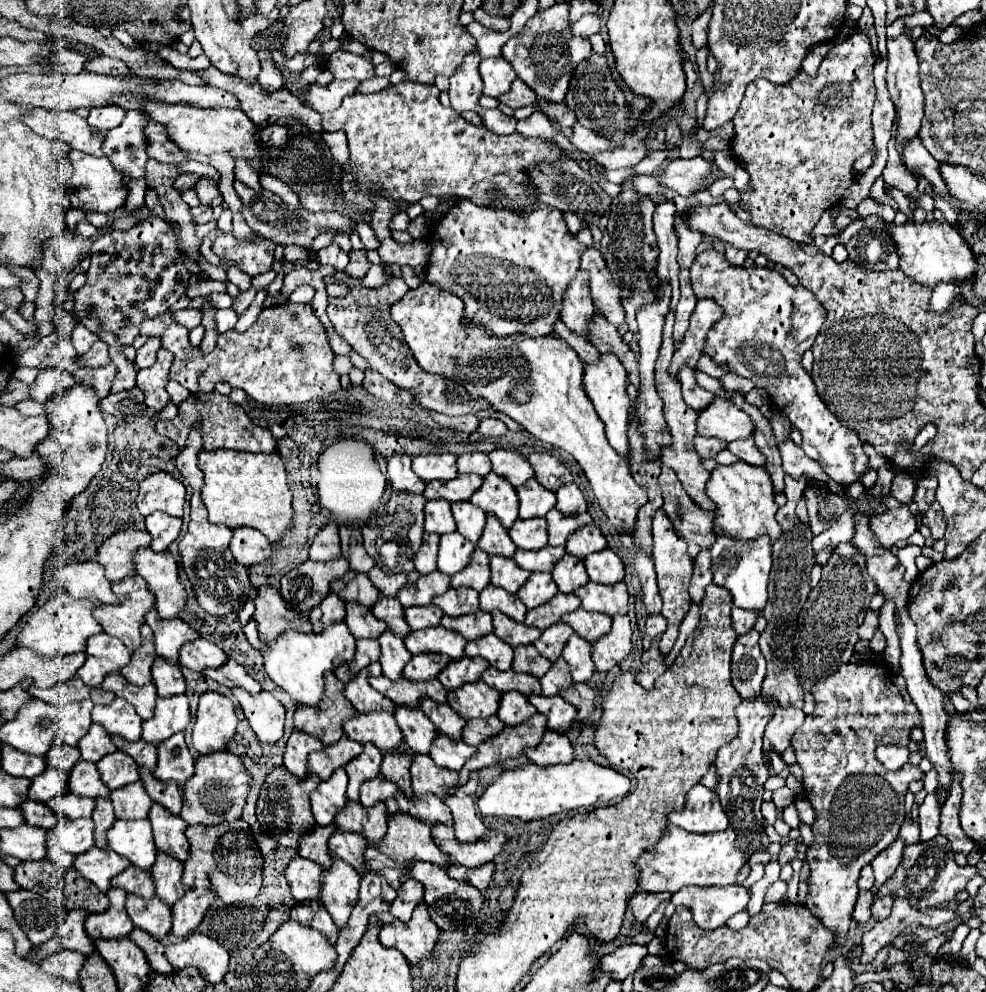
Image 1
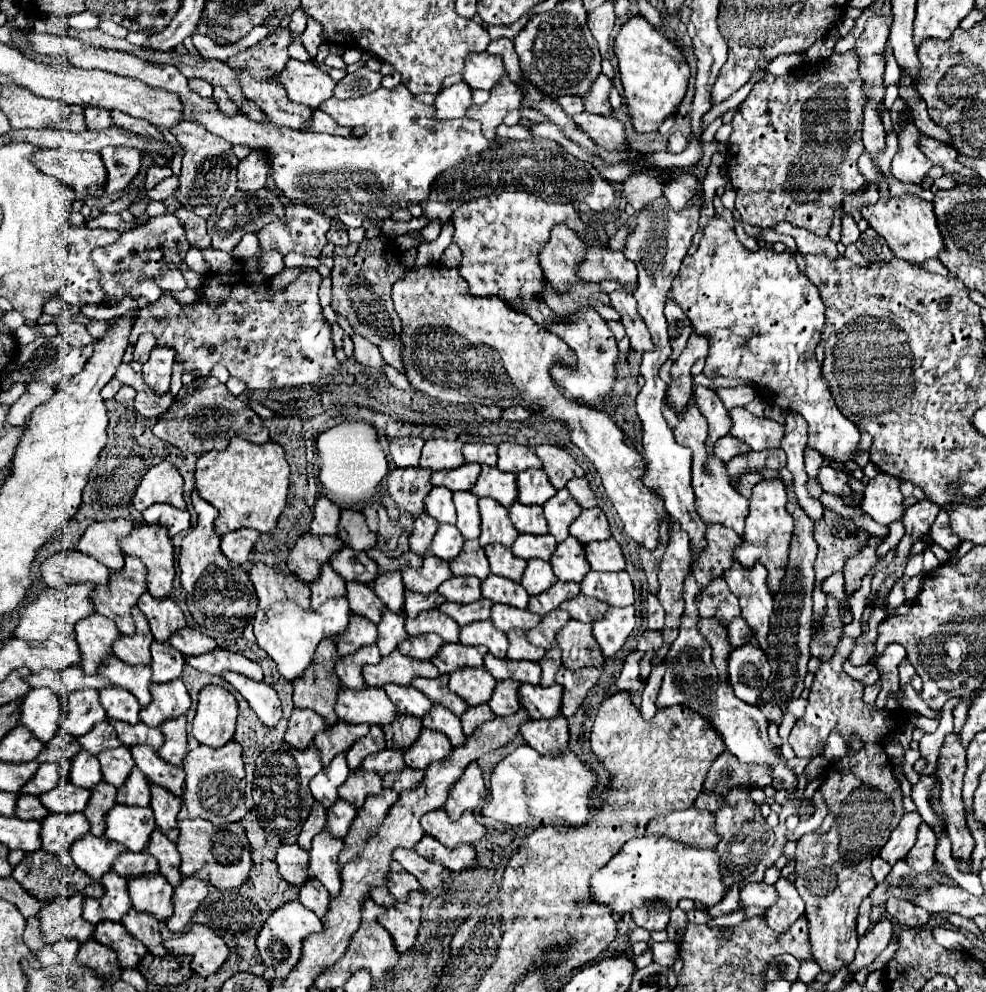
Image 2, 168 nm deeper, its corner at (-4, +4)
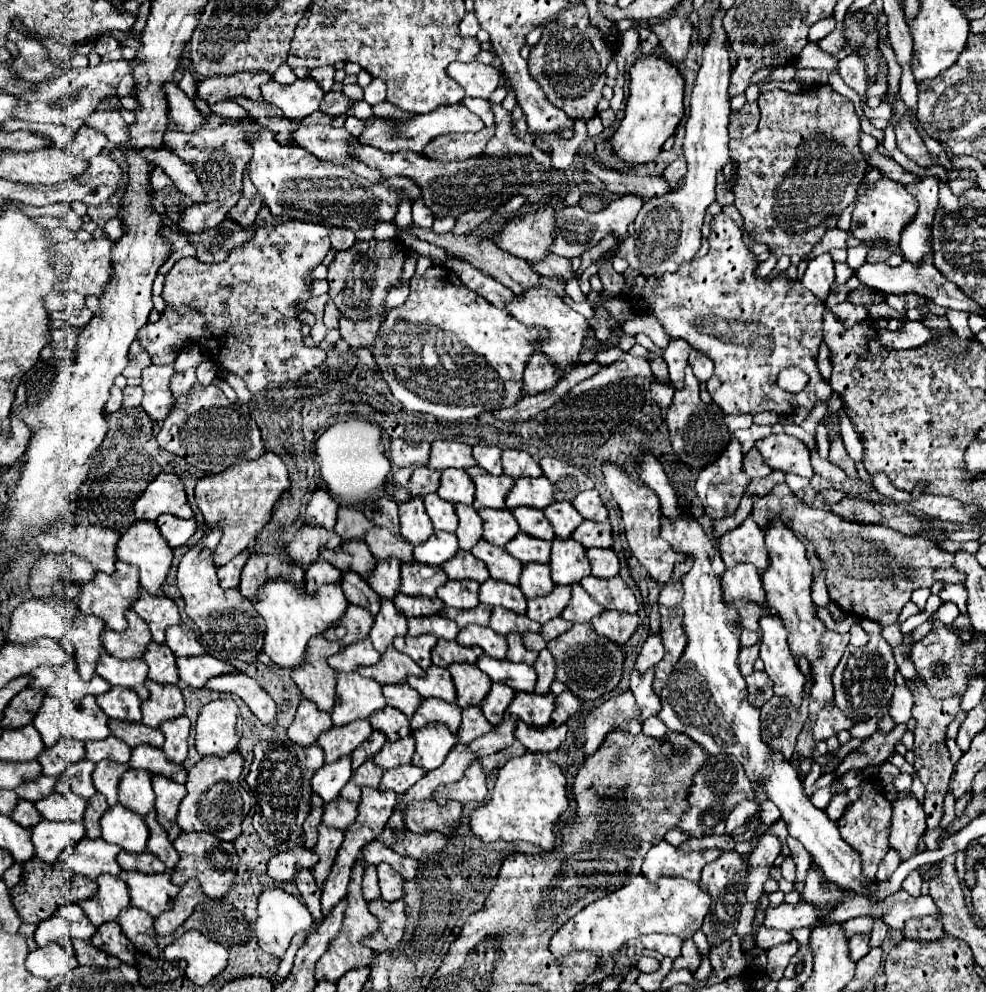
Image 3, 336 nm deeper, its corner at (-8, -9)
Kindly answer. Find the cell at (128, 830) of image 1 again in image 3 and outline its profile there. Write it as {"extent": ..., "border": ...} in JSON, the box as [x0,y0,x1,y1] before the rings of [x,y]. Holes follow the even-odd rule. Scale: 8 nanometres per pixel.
{"extent":[101,803,149,853],"border":[[[119,803],[109,807],[109,811],[105,811],[101,817],[101,831],[101,837],[107,843],[115,843],[125,851],[141,853],[147,849],[149,829],[143,821],[143,815],[137,815]]]}

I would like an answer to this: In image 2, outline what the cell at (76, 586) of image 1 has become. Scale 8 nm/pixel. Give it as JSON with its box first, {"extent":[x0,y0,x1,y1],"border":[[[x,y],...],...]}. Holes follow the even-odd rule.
{"extent":[41,550,109,588],"border":[[[65,550],[57,552],[51,558],[47,558],[41,564],[43,582],[51,588],[63,588],[67,584],[105,584],[109,582],[109,570],[97,562],[95,558],[89,558],[87,554],[81,554],[77,550]]]}

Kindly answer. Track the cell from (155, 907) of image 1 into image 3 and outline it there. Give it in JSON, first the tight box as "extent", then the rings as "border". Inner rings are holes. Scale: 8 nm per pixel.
{"extent":[119,871,179,917],"border":[[[121,871],[119,879],[129,887],[131,905],[147,911],[151,917],[167,911],[171,907],[171,895],[179,893],[179,887],[169,881],[169,873],[145,875],[141,871]]]}

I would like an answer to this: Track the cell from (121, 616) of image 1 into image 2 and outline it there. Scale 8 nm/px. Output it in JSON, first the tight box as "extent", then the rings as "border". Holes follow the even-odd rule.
{"extent":[91,556,147,634],"border":[[[125,556],[125,568],[111,574],[109,586],[95,586],[91,600],[95,610],[111,618],[121,634],[133,634],[131,608],[137,606],[137,598],[141,598],[143,592],[147,592],[145,566],[139,558]]]}

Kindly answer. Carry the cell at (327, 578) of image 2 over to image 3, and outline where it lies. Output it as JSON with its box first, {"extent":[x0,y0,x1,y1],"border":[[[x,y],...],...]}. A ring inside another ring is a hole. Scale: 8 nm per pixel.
{"extent":[305,559,341,593],"border":[[[317,559],[305,567],[305,587],[309,593],[317,591],[317,587],[323,583],[339,583],[339,579],[341,571],[337,571],[337,567],[331,563],[325,563],[325,559]]]}

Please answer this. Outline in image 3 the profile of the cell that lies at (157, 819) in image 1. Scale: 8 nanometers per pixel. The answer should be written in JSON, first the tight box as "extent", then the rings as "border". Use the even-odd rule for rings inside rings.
{"extent":[153,775,187,841],"border":[[[153,775],[153,789],[157,795],[155,809],[157,809],[159,823],[167,829],[169,839],[173,841],[181,833],[181,829],[175,823],[175,815],[179,811],[179,803],[187,795],[187,789],[185,789],[185,785],[173,783],[173,779],[165,779],[161,775]]]}

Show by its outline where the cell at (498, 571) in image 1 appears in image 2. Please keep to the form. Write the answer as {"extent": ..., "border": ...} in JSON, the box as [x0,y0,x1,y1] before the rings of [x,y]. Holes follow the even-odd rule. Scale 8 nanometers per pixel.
{"extent":[485,544,527,582],"border":[[[489,544],[489,546],[485,546],[485,554],[491,564],[491,572],[495,576],[503,576],[513,582],[521,580],[527,562],[521,558],[515,558],[511,548],[505,548],[501,544]]]}

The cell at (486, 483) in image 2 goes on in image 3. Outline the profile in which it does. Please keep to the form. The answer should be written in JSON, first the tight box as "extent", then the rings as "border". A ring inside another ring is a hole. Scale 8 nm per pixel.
{"extent":[465,467,513,509],"border":[[[469,467],[465,469],[467,475],[473,479],[477,491],[475,491],[475,501],[473,507],[481,509],[481,507],[493,507],[493,509],[505,509],[505,495],[509,493],[509,489],[513,487],[513,479],[507,475],[489,475],[485,473],[481,467]]]}

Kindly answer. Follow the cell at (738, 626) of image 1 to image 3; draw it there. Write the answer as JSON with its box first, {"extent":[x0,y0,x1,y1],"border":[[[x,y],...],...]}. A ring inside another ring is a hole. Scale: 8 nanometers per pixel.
{"extent":[739,645,759,677],"border":[[[757,645],[745,647],[745,649],[739,651],[739,671],[741,671],[743,677],[753,673],[753,663],[755,663],[757,657],[759,657],[759,647]]]}

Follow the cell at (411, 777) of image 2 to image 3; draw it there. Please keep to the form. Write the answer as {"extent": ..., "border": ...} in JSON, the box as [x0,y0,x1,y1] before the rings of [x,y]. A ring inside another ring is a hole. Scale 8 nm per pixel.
{"extent":[381,763,427,795],"border":[[[411,763],[405,767],[395,767],[393,771],[385,771],[383,779],[381,779],[381,787],[385,789],[393,789],[397,795],[403,795],[409,787],[413,787],[413,783],[417,783],[427,771],[423,767],[413,767]]]}

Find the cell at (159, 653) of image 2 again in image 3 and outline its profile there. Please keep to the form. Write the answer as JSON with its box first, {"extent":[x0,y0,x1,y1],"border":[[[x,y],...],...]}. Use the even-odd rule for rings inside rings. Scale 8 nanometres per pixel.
{"extent":[143,643,177,683],"border":[[[149,643],[149,649],[143,653],[143,661],[149,667],[149,679],[157,683],[177,683],[175,655],[165,643]]]}

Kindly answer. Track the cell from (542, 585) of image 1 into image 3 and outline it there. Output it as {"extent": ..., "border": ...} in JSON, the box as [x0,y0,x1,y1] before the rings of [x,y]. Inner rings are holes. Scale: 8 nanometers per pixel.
{"extent":[519,563,555,599],"border":[[[527,563],[527,565],[523,565],[519,589],[523,591],[525,599],[543,597],[543,595],[551,593],[553,587],[555,587],[555,583],[551,581],[547,565],[543,565],[543,563],[535,563],[535,565]]]}

